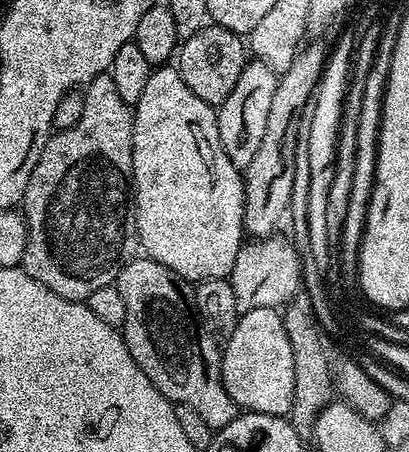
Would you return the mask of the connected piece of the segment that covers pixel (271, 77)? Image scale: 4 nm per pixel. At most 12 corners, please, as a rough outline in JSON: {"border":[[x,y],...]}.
{"border":[[246,63],[216,109],[219,142],[244,170],[259,150],[278,79]]}

